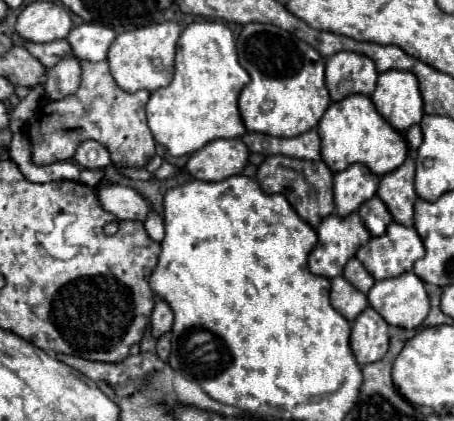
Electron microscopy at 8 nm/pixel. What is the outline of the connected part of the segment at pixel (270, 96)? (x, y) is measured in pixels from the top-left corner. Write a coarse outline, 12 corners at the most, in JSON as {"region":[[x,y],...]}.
{"region":[[247,23],[237,53],[247,131],[295,137],[329,107],[325,59]]}

